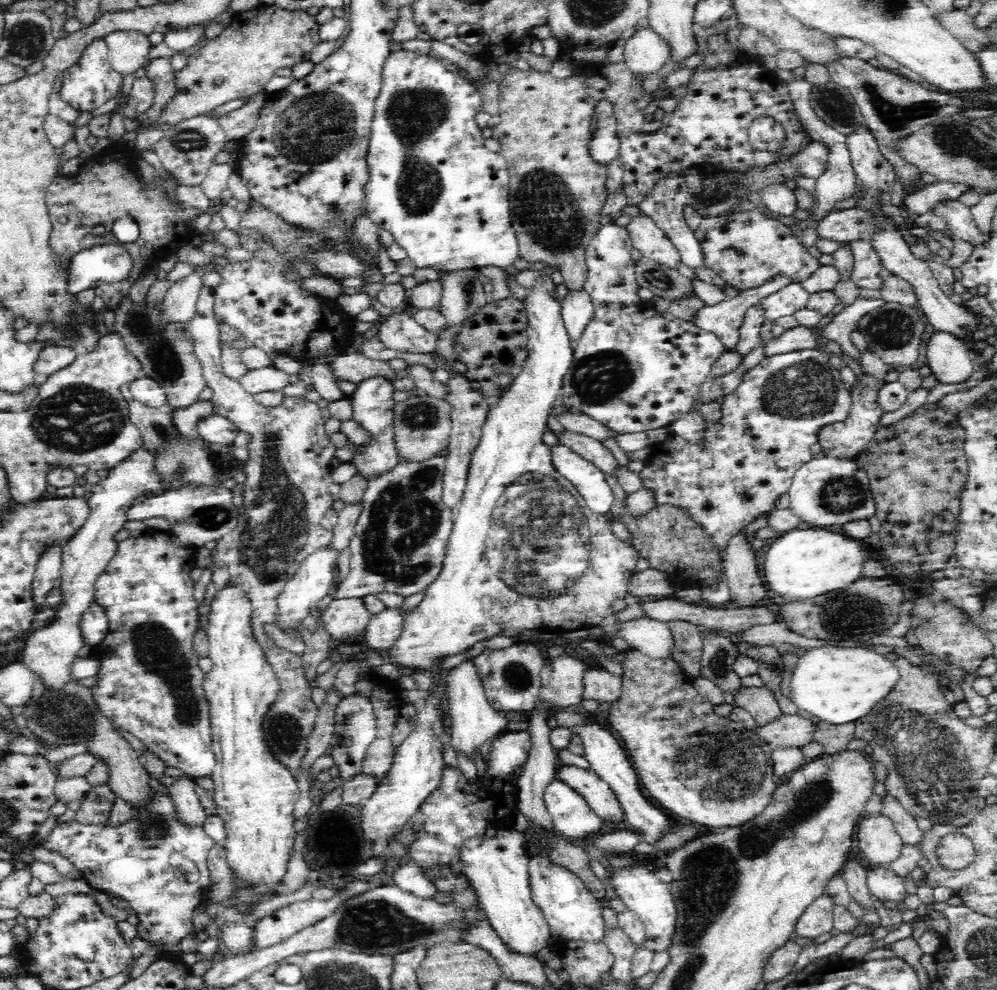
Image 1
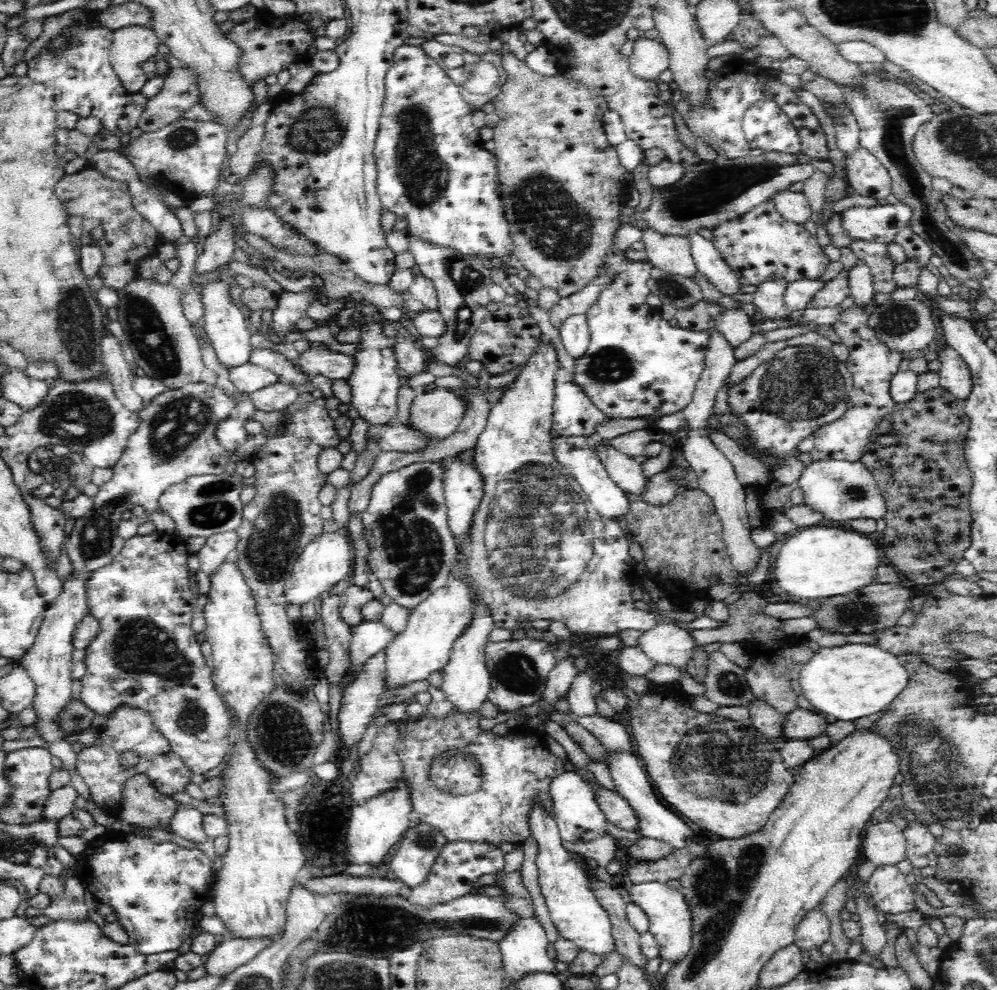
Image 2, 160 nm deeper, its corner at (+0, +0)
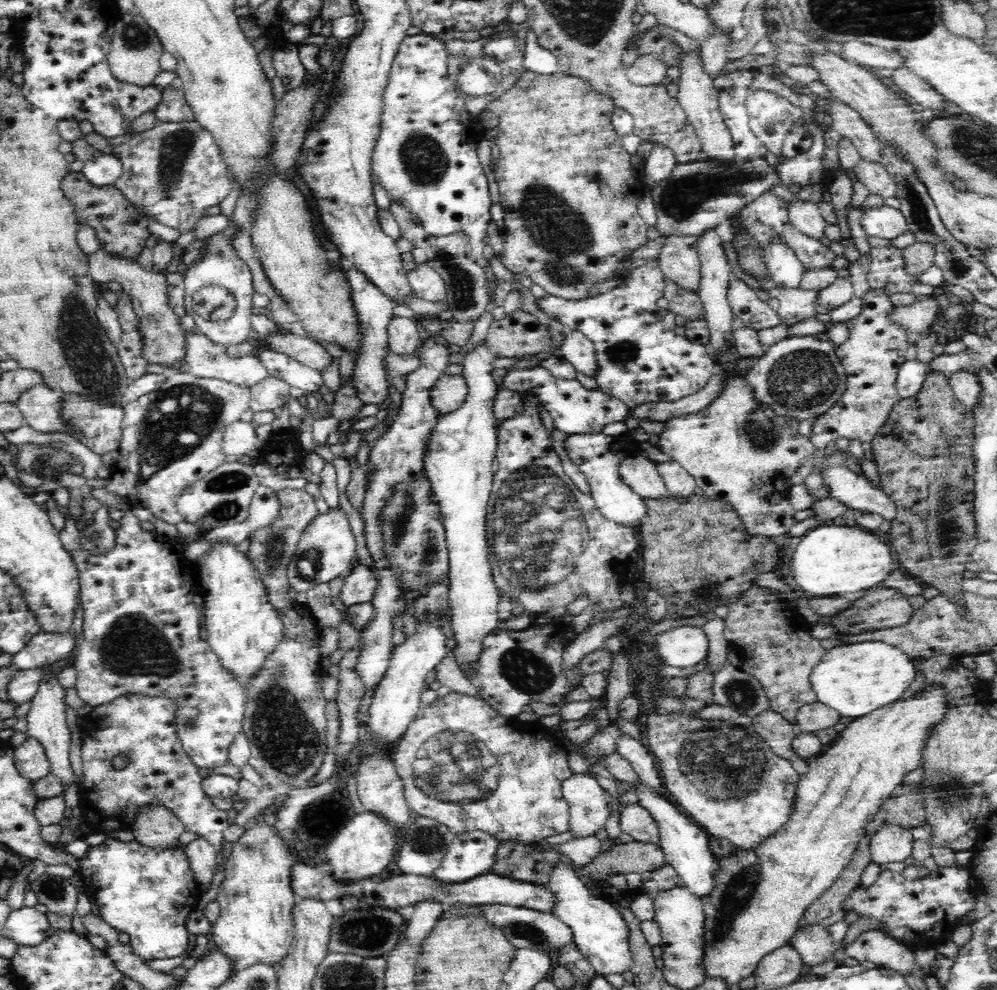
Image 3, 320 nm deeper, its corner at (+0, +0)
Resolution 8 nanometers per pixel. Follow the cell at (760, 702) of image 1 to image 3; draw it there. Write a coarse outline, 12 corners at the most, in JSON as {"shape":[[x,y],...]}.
{"shape":[[770,708],[753,718],[755,732],[790,763],[795,723]]}

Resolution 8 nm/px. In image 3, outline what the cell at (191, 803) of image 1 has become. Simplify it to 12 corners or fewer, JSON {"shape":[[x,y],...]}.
{"shape":[[202,836],[182,847],[205,893],[219,853]]}

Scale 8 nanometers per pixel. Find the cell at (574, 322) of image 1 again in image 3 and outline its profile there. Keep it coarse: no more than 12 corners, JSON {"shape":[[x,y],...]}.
{"shape":[[576,327],[567,328],[560,356],[580,374],[598,368],[594,343]]}

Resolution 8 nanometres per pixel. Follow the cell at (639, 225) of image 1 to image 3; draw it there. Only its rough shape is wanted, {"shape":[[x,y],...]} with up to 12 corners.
{"shape":[[668,236],[656,256],[666,280],[700,290],[697,236]]}

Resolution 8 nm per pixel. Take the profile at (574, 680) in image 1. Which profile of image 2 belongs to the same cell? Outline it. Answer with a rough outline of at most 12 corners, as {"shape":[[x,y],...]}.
{"shape":[[578,672],[566,694],[574,716],[596,715],[594,683]]}

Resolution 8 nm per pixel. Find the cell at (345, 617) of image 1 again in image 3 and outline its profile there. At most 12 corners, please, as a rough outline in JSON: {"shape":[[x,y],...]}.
{"shape":[[359,563],[344,579],[347,608],[371,602],[377,580]]}

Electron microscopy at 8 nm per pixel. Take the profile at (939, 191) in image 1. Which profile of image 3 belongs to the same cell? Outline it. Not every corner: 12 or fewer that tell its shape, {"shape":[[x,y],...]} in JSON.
{"shape":[[885,204],[862,207],[868,236],[894,240],[908,231],[906,217]]}

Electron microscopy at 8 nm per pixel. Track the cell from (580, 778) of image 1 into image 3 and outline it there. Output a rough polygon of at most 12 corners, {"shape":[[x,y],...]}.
{"shape":[[638,803],[620,807],[633,840],[660,845],[658,823]]}

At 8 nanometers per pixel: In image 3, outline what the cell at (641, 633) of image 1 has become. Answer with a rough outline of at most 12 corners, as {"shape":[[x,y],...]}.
{"shape":[[680,626],[655,636],[664,664],[688,668],[704,660],[703,628]]}

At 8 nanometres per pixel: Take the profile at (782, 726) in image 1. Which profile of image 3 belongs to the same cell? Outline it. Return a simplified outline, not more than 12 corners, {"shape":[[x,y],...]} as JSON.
{"shape":[[815,700],[798,709],[798,732],[835,726],[838,712]]}

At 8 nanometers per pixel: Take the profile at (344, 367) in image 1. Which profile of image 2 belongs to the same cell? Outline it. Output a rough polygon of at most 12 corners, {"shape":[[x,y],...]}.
{"shape":[[309,347],[296,362],[310,376],[347,379],[352,356]]}

